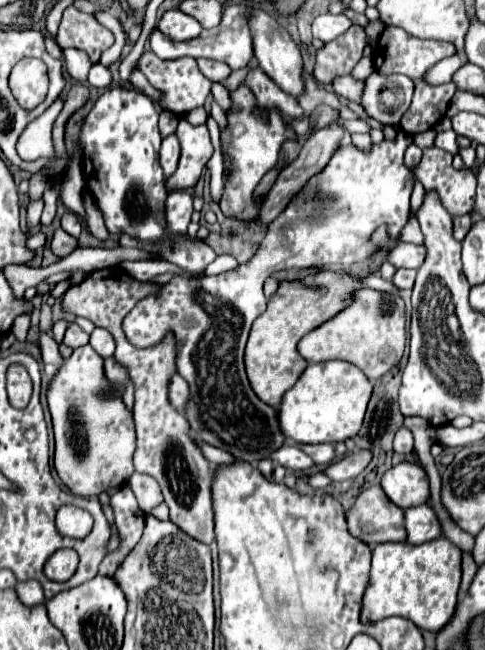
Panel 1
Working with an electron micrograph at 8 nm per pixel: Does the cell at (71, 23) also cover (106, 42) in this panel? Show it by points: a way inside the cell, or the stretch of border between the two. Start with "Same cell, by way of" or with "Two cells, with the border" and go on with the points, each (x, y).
Same cell, by way of (89, 40)

